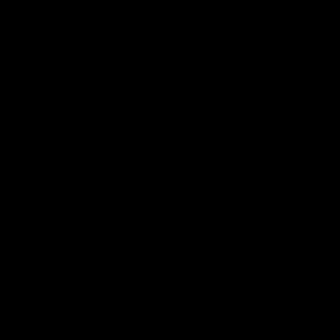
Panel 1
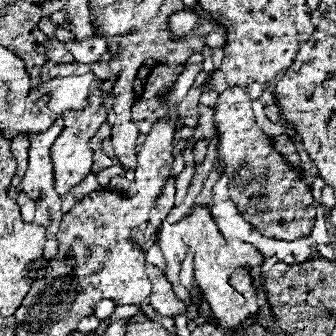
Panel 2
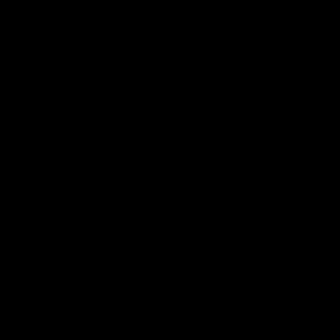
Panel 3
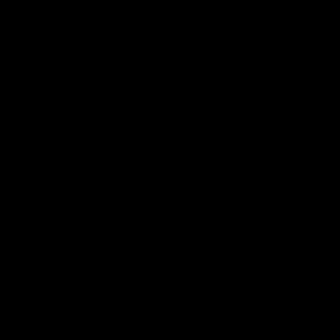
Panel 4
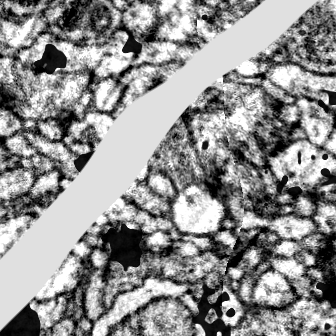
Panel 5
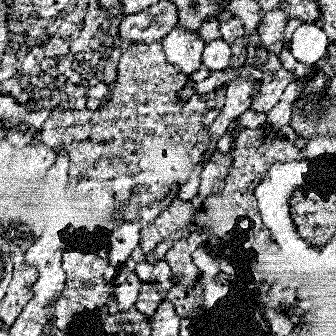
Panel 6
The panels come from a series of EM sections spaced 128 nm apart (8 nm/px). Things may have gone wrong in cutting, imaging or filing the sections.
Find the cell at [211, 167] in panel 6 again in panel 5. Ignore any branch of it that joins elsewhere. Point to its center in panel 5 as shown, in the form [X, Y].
[133, 221]

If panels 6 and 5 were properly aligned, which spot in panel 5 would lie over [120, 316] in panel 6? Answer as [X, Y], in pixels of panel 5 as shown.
[7, 145]

